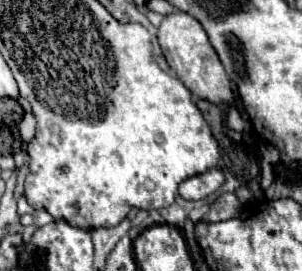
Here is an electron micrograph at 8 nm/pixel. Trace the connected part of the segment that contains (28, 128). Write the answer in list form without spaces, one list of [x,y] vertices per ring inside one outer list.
[[[27,112],[19,124],[19,134],[23,138],[23,142],[31,142],[31,138],[35,136],[35,116],[31,112]]]

